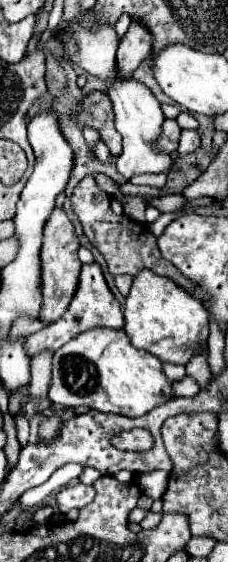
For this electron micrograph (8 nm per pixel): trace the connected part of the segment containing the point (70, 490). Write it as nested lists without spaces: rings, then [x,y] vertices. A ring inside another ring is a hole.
[[[79,483],[77,487],[63,487],[63,501],[57,495],[57,507],[63,509],[59,513],[65,515],[71,509],[81,509],[81,507],[89,505],[93,501],[93,497],[95,497],[95,489],[83,485],[83,483]]]

